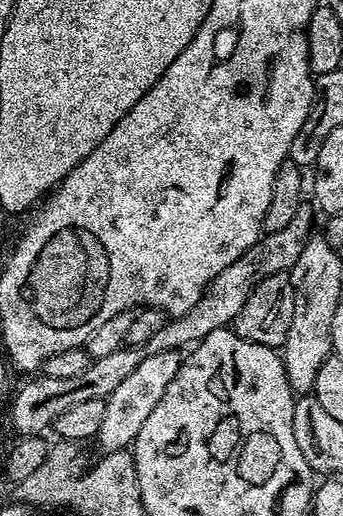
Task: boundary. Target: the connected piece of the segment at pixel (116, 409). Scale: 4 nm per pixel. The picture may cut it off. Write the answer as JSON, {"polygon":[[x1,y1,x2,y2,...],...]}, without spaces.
{"polygon":[[166,351,165,353,153,353,113,389,113,393,105,400,105,417,101,420,101,427,97,436,99,451,106,453,109,451,126,451,134,444,137,433,141,433,141,425,145,425,145,420,149,413,157,406,157,401,165,397,165,389,169,389,169,381,177,377,177,369,181,362,179,351]]}

